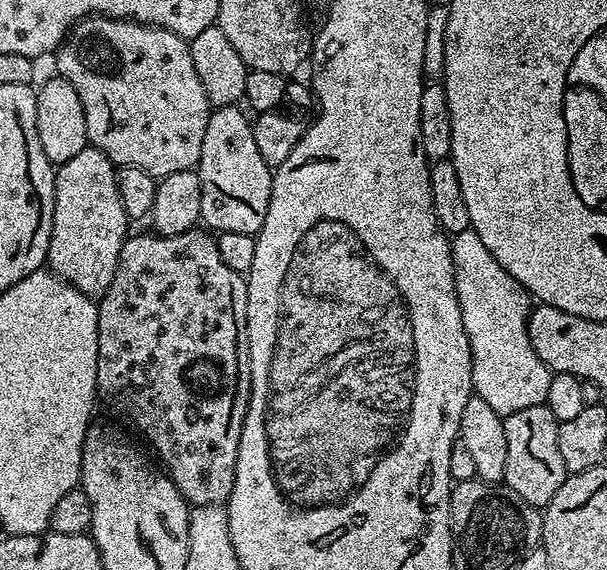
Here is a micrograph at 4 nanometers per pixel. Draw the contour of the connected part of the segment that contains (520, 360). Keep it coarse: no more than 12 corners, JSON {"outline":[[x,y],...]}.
{"outline":[[471,228],[452,235],[474,395],[545,404],[532,297]]}

